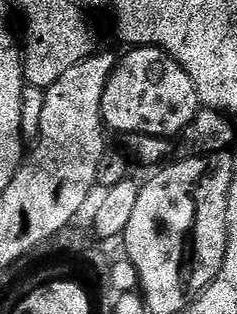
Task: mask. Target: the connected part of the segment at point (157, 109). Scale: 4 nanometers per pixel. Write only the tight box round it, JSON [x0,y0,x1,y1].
[101,47,203,140]

